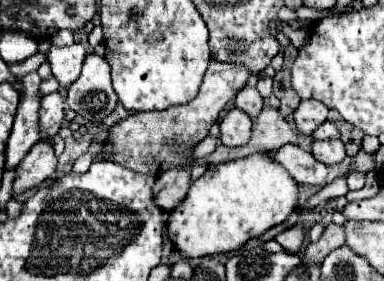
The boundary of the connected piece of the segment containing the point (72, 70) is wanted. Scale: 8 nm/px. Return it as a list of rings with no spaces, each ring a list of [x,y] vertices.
[[[74,42],[72,46],[66,46],[66,48],[52,46],[48,50],[46,58],[48,58],[48,62],[52,66],[52,74],[56,76],[60,86],[68,88],[80,76],[80,68],[86,58],[86,48],[80,42]]]

